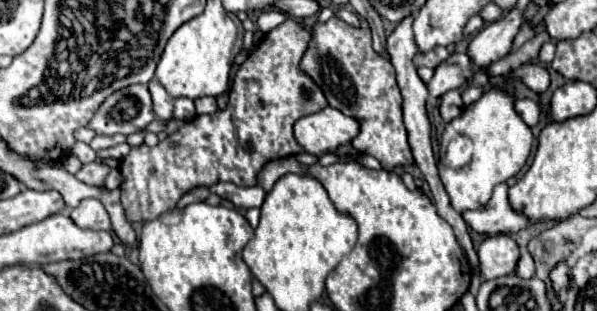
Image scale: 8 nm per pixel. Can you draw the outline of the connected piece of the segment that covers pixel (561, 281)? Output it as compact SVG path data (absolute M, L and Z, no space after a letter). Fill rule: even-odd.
M560 261L560 265L554 265L552 267L550 283L552 283L552 289L556 291L556 295L562 295L562 291L568 291L570 289L572 279L570 279L570 269L568 269L566 261Z

